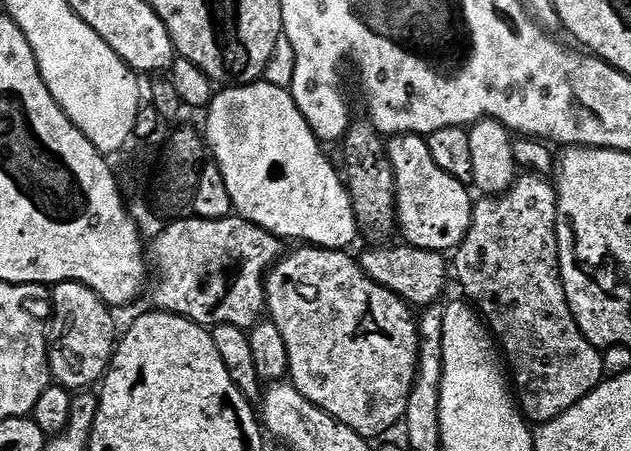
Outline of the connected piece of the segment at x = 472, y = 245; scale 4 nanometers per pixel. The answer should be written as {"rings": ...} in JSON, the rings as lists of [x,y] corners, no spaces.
{"rings":[[[524,173],[502,194],[475,200],[472,224],[454,252],[454,279],[460,282],[466,293],[464,295],[482,316],[510,368],[519,410],[536,425],[543,425],[566,413],[566,409],[582,401],[582,397],[586,397],[606,378],[601,348],[584,336],[567,304],[560,279],[555,225],[555,186],[547,178]]]}

